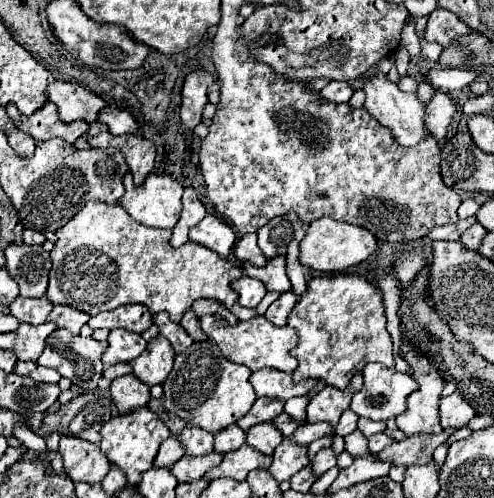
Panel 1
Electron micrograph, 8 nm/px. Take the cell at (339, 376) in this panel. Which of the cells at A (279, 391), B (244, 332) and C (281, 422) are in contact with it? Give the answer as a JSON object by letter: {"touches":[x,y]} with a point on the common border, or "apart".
{"A":{"touches":[301,380]},"B":{"touches":[295,346]},"C":"apart"}

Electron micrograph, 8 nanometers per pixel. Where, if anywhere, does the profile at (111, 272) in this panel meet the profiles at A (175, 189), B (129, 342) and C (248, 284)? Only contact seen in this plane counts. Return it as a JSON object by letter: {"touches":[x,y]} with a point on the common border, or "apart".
{"A":{"touches":[141,222]},"B":"apart","C":{"touches":[232,288]}}

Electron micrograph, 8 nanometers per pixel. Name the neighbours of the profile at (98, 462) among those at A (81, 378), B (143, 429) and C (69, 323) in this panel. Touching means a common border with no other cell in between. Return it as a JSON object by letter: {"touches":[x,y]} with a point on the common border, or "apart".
{"A":"apart","B":{"touches":[103,455]},"C":"apart"}

